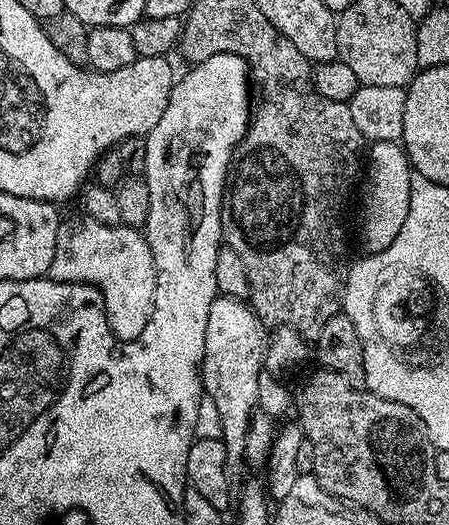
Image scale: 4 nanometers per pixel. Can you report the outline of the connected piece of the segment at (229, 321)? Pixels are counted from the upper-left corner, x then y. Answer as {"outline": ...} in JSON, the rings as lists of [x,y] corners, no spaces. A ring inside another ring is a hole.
{"outline":[[[218,296],[210,304],[210,316],[206,316],[206,344],[204,359],[200,365],[200,385],[203,393],[218,407],[222,416],[222,441],[226,448],[229,467],[236,468],[244,462],[246,428],[250,428],[252,415],[257,413],[256,401],[260,398],[260,369],[266,366],[266,327],[247,301]]]}

